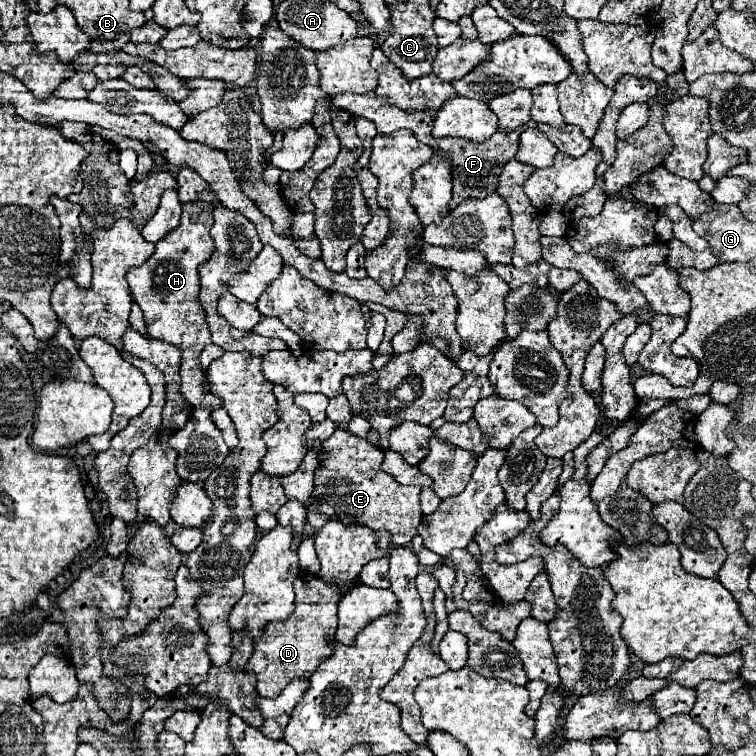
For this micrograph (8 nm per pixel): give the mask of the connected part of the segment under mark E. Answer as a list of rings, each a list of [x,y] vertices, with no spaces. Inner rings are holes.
[[[337,428],[333,437],[323,445],[327,453],[315,473],[313,497],[323,497],[321,513],[343,521],[355,521],[371,529],[385,529],[391,533],[393,545],[405,545],[417,535],[417,525],[423,519],[419,509],[419,487],[405,487],[389,473],[381,471],[383,451],[375,445],[365,445],[361,437]]]

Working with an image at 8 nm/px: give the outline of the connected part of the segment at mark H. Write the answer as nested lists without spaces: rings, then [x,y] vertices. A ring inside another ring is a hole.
[[[207,185],[197,195],[197,201],[183,203],[181,221],[161,241],[155,243],[155,253],[141,265],[127,273],[127,283],[133,301],[145,315],[145,329],[149,337],[173,343],[181,351],[181,395],[193,407],[221,409],[221,397],[213,395],[205,385],[205,371],[199,365],[199,355],[211,343],[211,331],[205,321],[205,309],[199,303],[199,265],[209,261],[215,251],[215,241],[209,235],[213,225],[213,209],[219,205],[217,193]]]

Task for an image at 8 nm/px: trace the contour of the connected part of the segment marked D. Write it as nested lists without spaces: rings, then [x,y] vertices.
[[[299,573],[295,579],[295,611],[287,621],[265,627],[245,669],[257,675],[257,691],[261,697],[277,697],[293,677],[309,679],[321,659],[331,655],[327,639],[337,629],[337,603],[341,595],[317,575]]]

